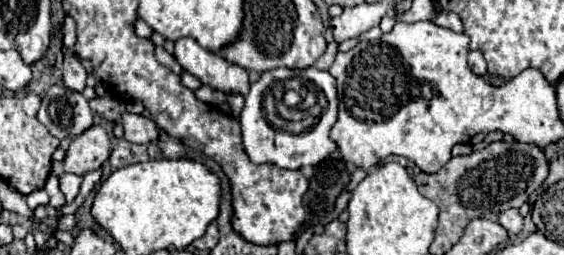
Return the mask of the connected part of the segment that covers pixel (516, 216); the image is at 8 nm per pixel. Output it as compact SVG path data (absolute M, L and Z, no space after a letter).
M506 209L498 215L498 223L510 233L516 235L522 231L522 215L516 209Z

